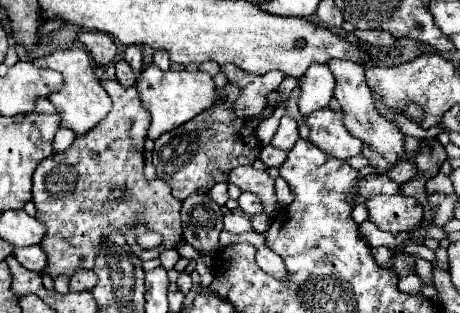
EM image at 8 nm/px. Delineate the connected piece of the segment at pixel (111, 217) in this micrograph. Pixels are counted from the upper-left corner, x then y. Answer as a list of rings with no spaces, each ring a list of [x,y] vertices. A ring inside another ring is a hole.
[[[101,80],[101,86],[105,88],[105,92],[111,96],[113,100],[113,108],[109,112],[109,116],[105,116],[105,120],[101,124],[97,124],[97,128],[93,128],[93,132],[87,132],[85,136],[77,136],[73,140],[73,144],[63,150],[63,152],[53,152],[49,158],[45,158],[39,168],[35,170],[33,176],[33,204],[37,208],[35,218],[45,224],[47,232],[43,236],[43,248],[47,252],[47,266],[43,268],[41,276],[49,274],[51,278],[57,278],[59,274],[71,276],[75,270],[79,268],[93,268],[93,260],[95,260],[95,248],[99,246],[103,236],[109,236],[115,228],[119,228],[125,238],[131,242],[133,252],[137,252],[137,256],[141,260],[153,260],[159,256],[161,250],[165,248],[173,248],[181,236],[181,200],[173,198],[171,188],[167,186],[167,182],[163,180],[151,180],[147,182],[143,176],[143,140],[147,136],[147,128],[151,122],[149,110],[143,106],[137,88],[121,88],[121,84],[117,84],[115,80]],[[117,186],[125,186],[127,194],[123,196],[123,200],[115,200],[111,194]],[[137,224],[151,224],[149,228],[153,232],[157,232],[163,236],[163,244],[155,250],[145,250],[137,244],[135,236],[133,236],[133,226]]]

